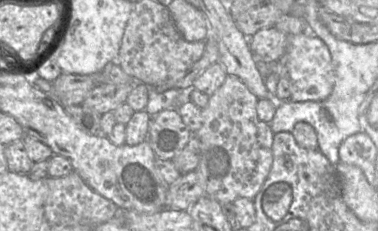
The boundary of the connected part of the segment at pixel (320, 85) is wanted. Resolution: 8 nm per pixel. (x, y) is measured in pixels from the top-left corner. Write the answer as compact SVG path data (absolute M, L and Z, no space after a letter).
M305 31L289 37L287 45L290 99L295 102L326 100L335 85L335 69L328 46L317 36Z

